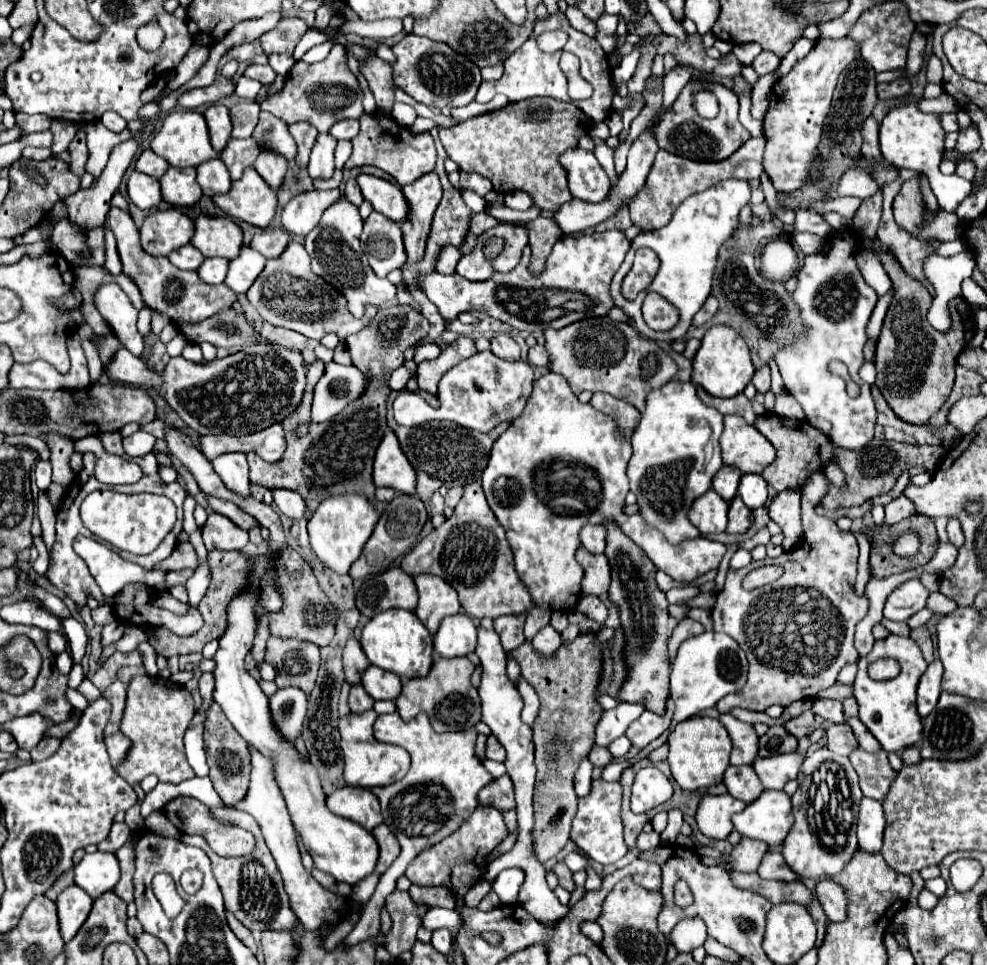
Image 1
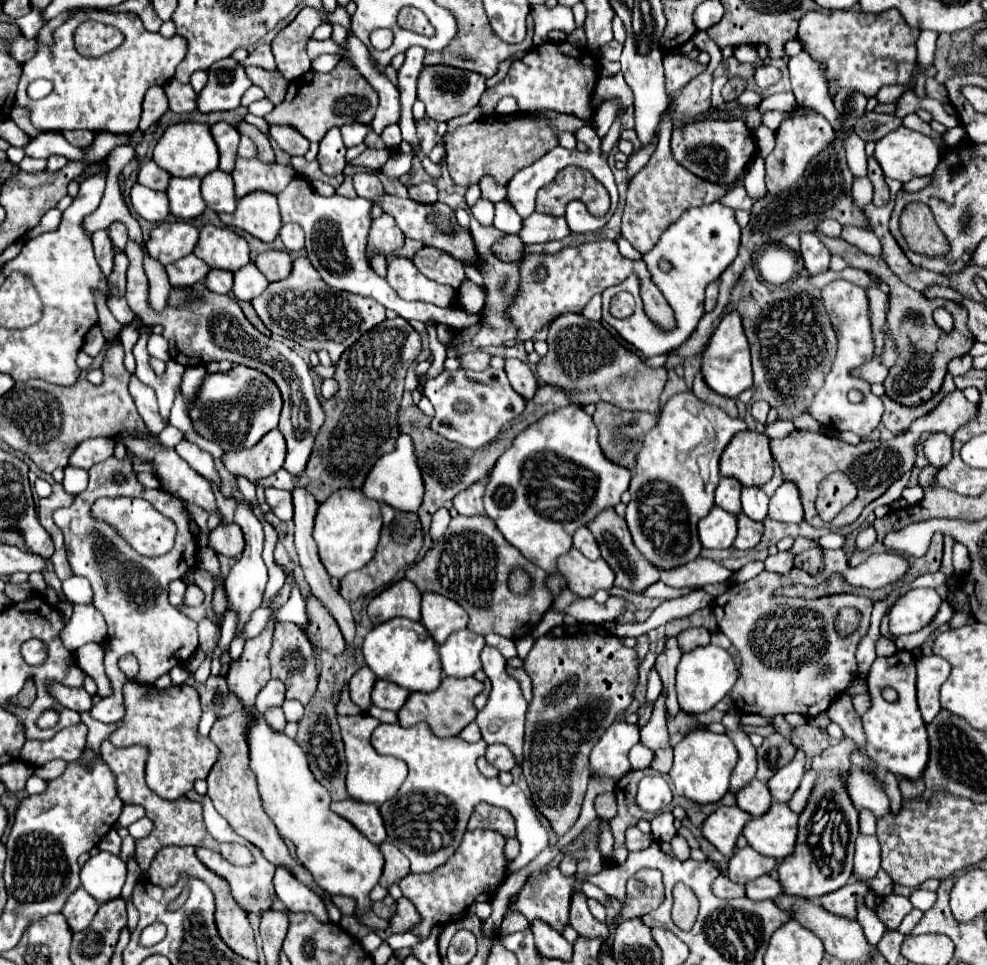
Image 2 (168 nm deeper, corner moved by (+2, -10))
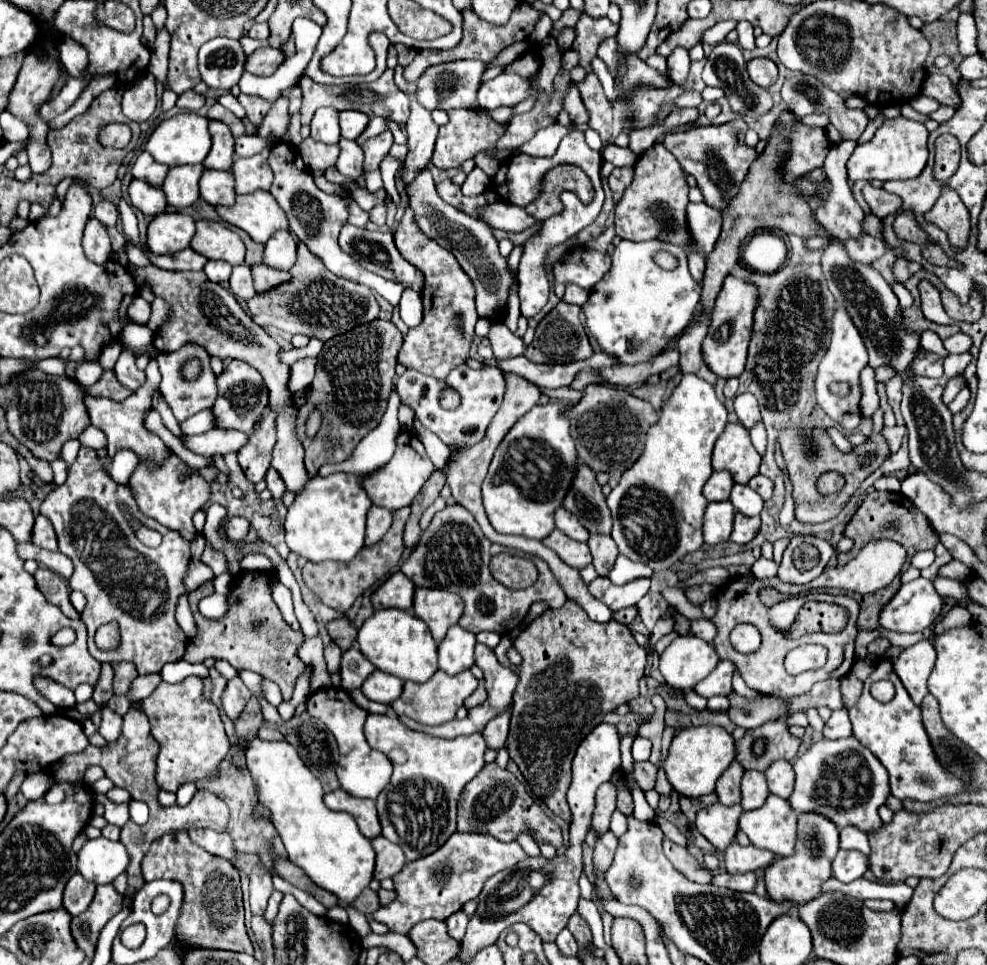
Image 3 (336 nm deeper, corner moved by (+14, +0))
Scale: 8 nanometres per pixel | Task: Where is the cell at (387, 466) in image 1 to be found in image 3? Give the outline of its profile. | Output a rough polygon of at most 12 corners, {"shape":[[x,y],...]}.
{"shape":[[409,432],[363,486],[375,506],[409,506],[433,472]]}

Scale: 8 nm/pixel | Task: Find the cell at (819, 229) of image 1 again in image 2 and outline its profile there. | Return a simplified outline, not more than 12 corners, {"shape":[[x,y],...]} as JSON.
{"shape":[[821,220],[815,232],[839,238],[841,224],[837,220]]}

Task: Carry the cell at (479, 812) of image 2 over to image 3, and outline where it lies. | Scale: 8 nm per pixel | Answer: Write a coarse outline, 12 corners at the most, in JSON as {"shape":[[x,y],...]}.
{"shape":[[495,762],[461,792],[457,832],[563,846],[557,822]]}

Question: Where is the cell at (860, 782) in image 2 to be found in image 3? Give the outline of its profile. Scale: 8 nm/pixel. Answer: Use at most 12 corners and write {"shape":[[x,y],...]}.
{"shape":[[855,736],[819,740],[793,764],[797,814],[865,834],[889,796]]}

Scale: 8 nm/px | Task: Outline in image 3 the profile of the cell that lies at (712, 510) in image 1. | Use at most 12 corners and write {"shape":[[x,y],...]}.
{"shape":[[709,502],[703,536],[707,544],[727,542],[733,504]]}

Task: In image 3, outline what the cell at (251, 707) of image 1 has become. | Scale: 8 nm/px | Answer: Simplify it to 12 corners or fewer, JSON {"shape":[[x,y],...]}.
{"shape":[[289,742],[247,748],[257,798],[289,860],[351,906],[375,852]]}

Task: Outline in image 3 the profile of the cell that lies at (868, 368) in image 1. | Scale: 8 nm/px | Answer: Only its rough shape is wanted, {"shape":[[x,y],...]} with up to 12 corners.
{"shape":[[877,382],[884,427],[893,427],[896,420],[888,402],[884,383]]}

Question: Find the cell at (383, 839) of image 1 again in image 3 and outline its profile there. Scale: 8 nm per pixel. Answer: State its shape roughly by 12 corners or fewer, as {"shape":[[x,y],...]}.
{"shape":[[383,836],[371,840],[377,852],[375,880],[393,878],[407,864],[401,846]]}

